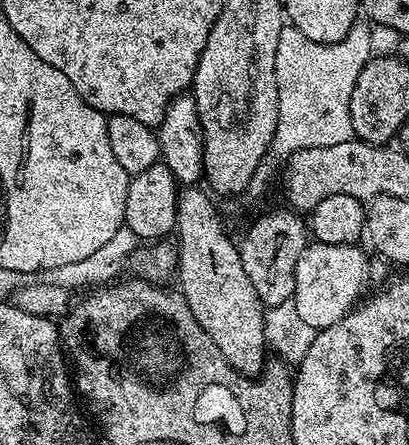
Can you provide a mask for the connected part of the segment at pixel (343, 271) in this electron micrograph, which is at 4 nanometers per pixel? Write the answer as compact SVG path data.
M308 242L295 266L293 302L297 314L309 325L317 329L333 325L356 306L357 300L364 294L363 282L367 279L367 255L361 248L359 245Z

